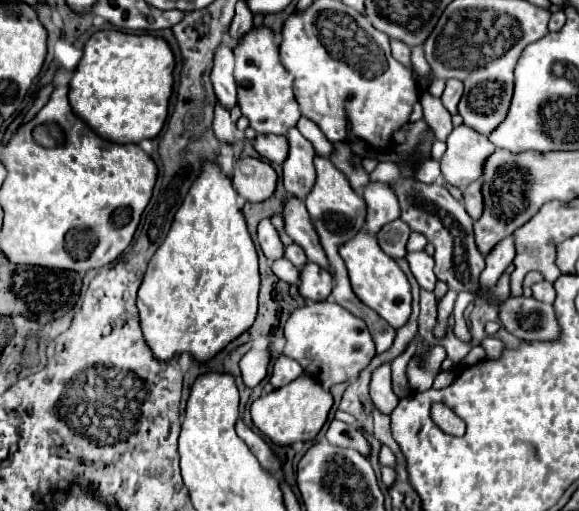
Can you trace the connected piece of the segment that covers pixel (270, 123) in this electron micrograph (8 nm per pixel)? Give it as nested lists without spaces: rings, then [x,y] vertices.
[[[254,26],[234,46],[236,68],[234,78],[238,84],[238,106],[242,116],[250,120],[250,126],[258,134],[284,134],[296,126],[300,118],[300,106],[292,92],[292,76],[280,64],[278,44],[274,42],[274,30],[268,26]]]

